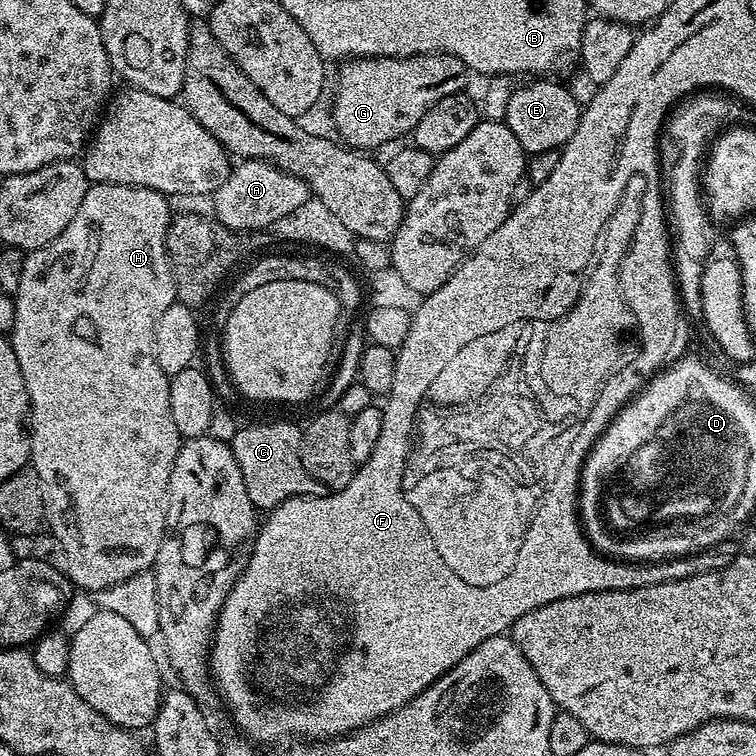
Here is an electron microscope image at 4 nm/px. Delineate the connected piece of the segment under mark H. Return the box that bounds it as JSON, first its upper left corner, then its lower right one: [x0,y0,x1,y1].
[10,183,182,594]

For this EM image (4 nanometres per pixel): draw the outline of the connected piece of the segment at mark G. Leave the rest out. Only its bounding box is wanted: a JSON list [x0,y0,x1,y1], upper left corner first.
[332,52,470,150]

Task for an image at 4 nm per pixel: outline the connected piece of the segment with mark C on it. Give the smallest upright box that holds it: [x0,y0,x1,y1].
[230,420,326,510]

